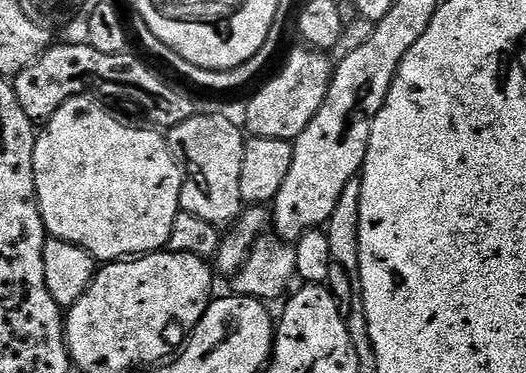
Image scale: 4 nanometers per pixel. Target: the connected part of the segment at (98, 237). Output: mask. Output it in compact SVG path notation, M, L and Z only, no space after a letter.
M74 97L69 99L42 126L41 132L35 139L33 151L33 171L35 172L35 197L39 201L39 214L43 220L43 228L56 241L64 241L69 245L76 245L94 257L96 262L110 263L124 259L134 259L144 253L157 253L166 246L169 231L173 231L173 219L179 214L179 196L183 186L183 170L175 154L169 151L167 138L162 132L151 127L136 127L134 124L122 125L114 112L105 108L104 102L93 97Z

